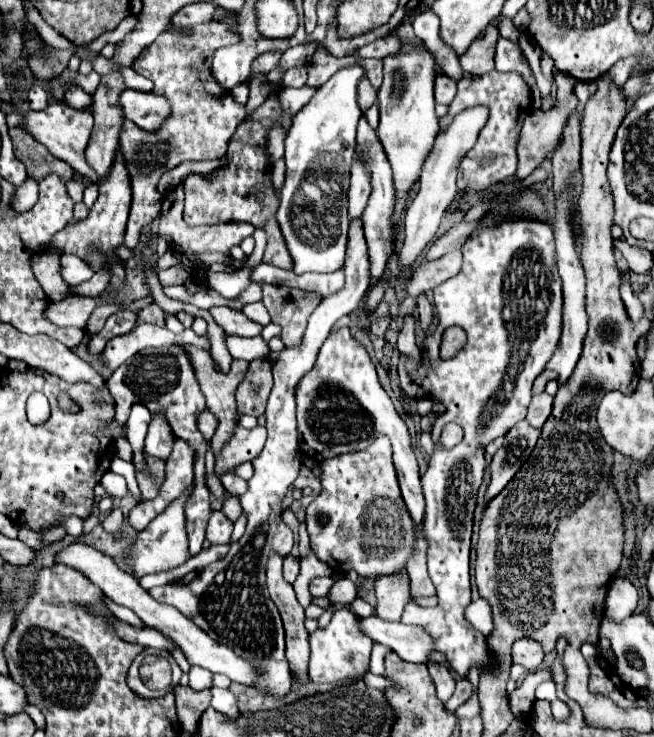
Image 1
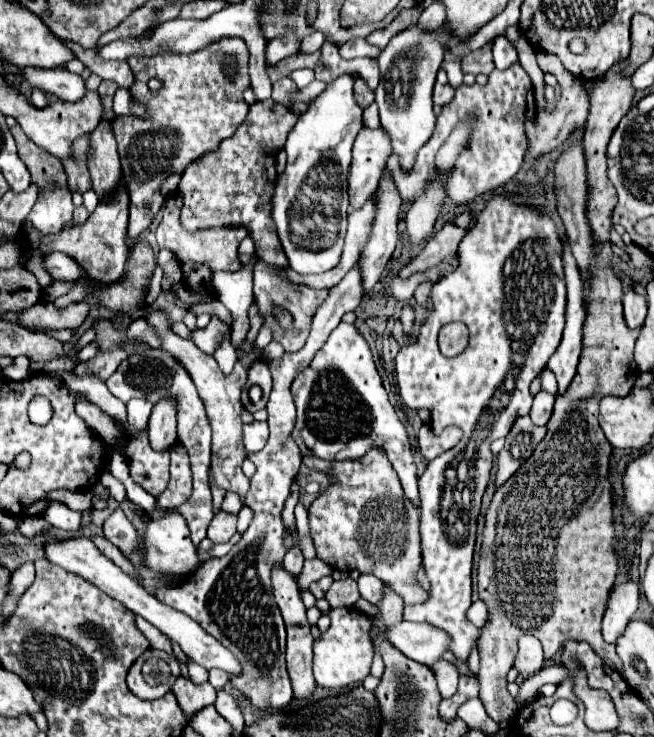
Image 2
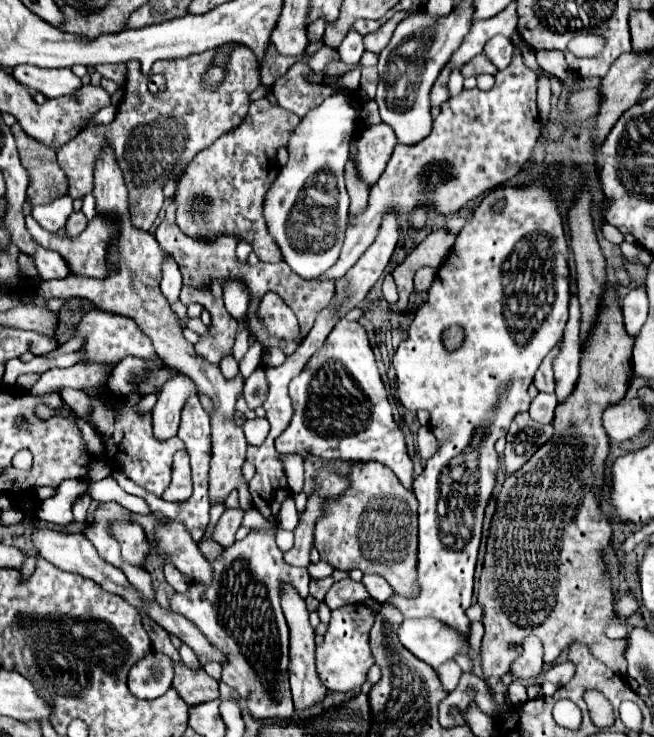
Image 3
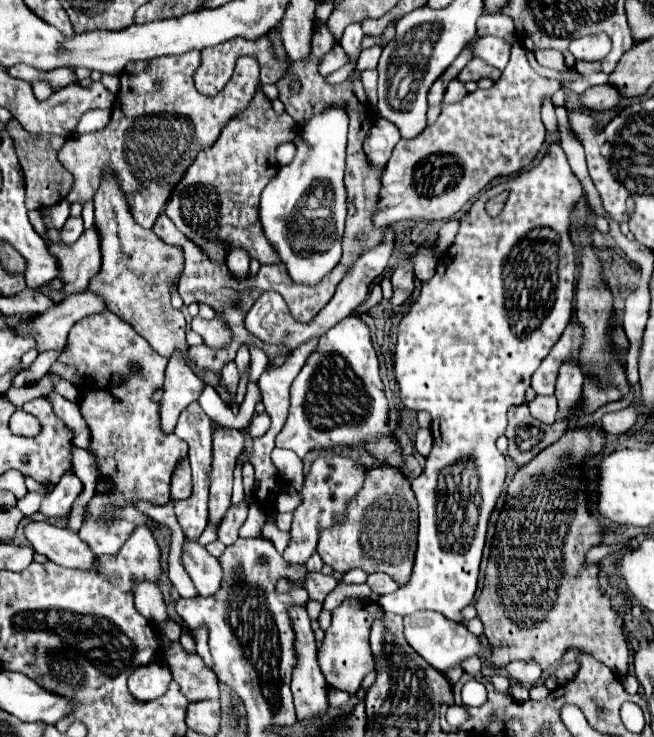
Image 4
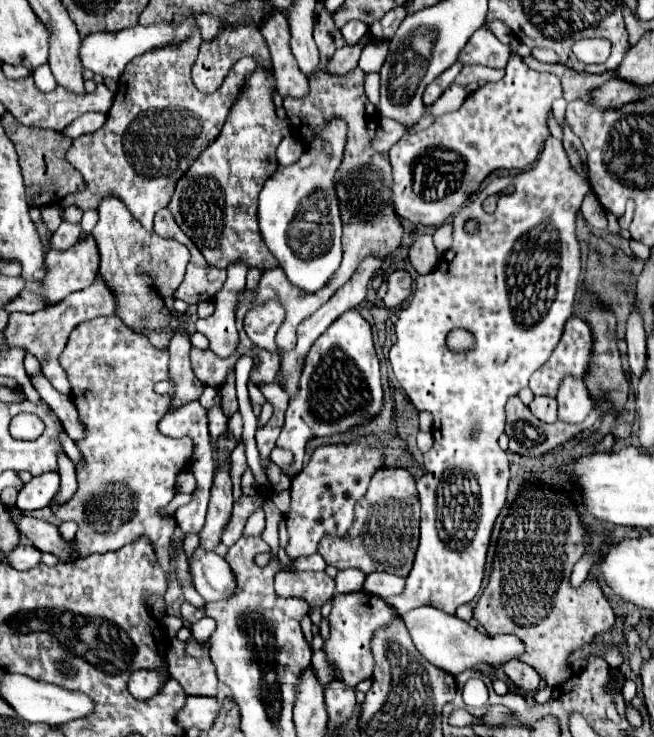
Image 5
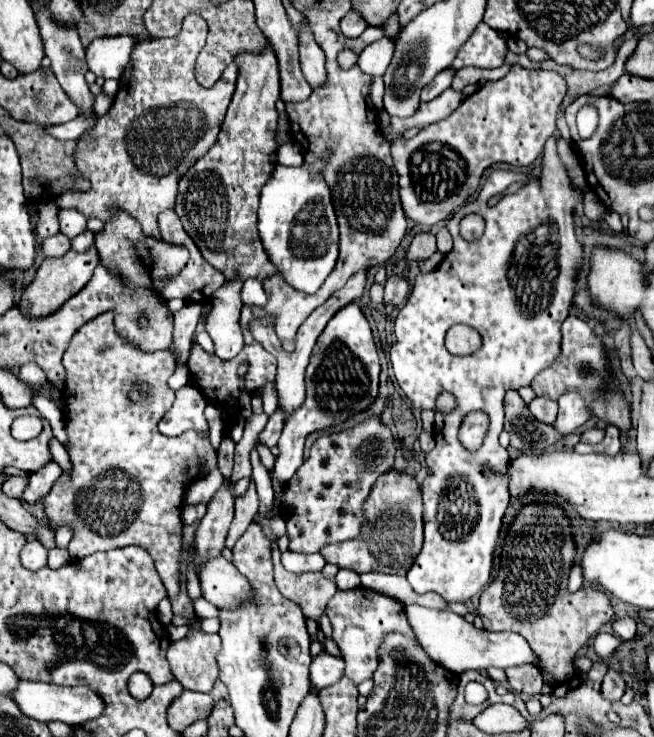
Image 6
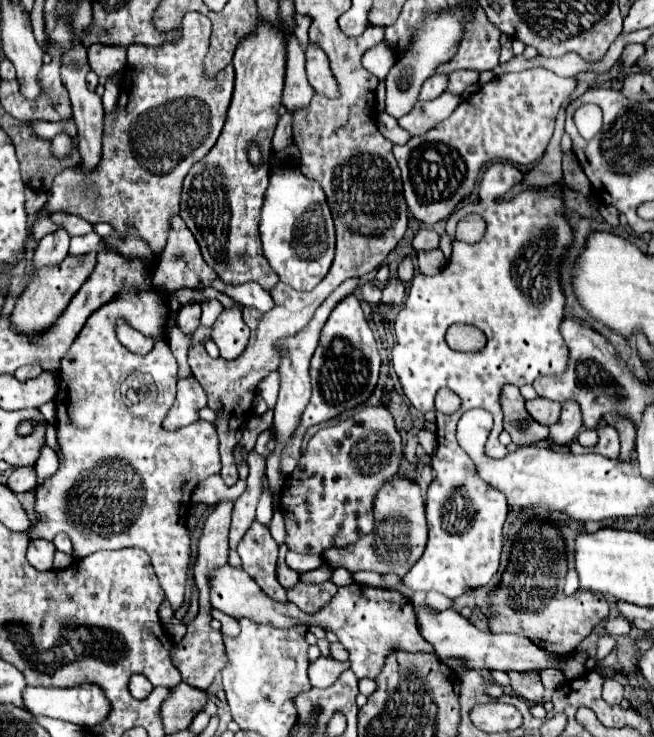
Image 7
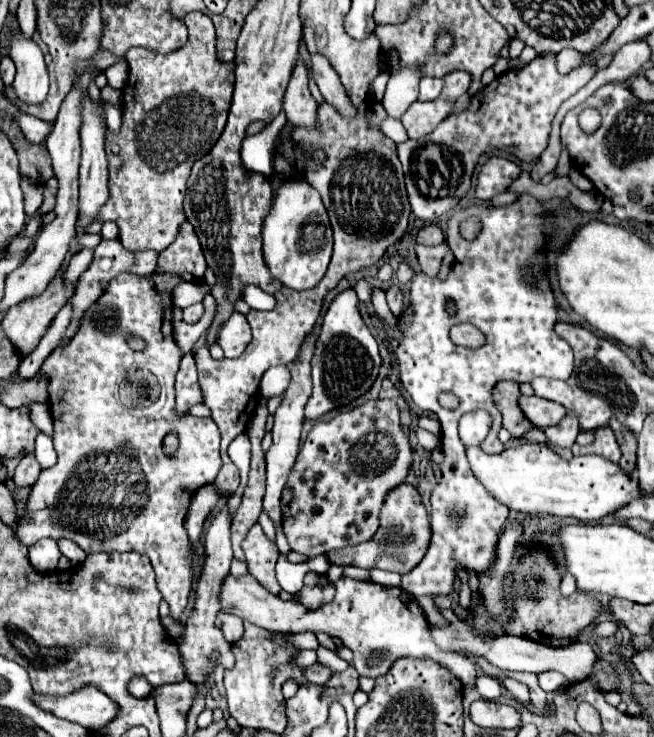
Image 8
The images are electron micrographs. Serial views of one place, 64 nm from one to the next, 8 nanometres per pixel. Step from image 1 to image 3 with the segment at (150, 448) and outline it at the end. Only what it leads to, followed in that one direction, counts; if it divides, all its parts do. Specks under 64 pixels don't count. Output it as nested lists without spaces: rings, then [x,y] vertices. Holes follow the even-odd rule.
[[[178,372],[166,382],[152,410],[152,428],[154,428],[156,440],[162,442],[162,440],[176,436],[178,422],[180,422],[180,410],[184,406],[184,400],[190,394],[196,394],[196,386],[186,374]]]

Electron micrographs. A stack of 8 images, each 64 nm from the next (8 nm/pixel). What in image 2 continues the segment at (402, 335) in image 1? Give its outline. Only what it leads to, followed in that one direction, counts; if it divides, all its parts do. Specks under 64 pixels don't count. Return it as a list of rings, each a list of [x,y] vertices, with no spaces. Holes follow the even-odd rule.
[[[405,306],[402,308],[400,321],[403,325],[404,334],[410,335],[415,322],[414,310],[411,306]]]

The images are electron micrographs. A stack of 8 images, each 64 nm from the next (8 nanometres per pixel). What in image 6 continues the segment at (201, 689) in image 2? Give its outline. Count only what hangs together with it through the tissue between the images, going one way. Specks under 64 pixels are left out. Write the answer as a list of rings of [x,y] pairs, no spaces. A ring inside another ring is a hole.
[[[198,618],[192,622],[186,638],[172,642],[166,656],[174,678],[192,692],[210,692],[218,678],[216,654],[220,650],[218,634],[200,632]]]

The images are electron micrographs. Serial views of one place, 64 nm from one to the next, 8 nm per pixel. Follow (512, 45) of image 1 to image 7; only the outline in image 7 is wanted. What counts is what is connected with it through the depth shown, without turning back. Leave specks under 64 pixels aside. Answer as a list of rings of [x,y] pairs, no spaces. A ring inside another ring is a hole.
[[[476,6],[474,20],[466,24],[466,32],[456,56],[450,62],[442,64],[438,72],[450,74],[460,68],[470,68],[476,72],[492,70],[494,66],[498,66],[500,58],[500,34],[502,32],[488,22],[484,10]]]

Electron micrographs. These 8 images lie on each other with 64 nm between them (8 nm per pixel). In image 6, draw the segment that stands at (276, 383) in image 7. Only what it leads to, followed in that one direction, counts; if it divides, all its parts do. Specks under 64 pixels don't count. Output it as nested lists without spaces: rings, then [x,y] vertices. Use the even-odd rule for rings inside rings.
[[[266,384],[262,388],[262,402],[264,402],[264,414],[272,414],[278,406],[278,400],[276,400],[276,386],[274,384]]]

